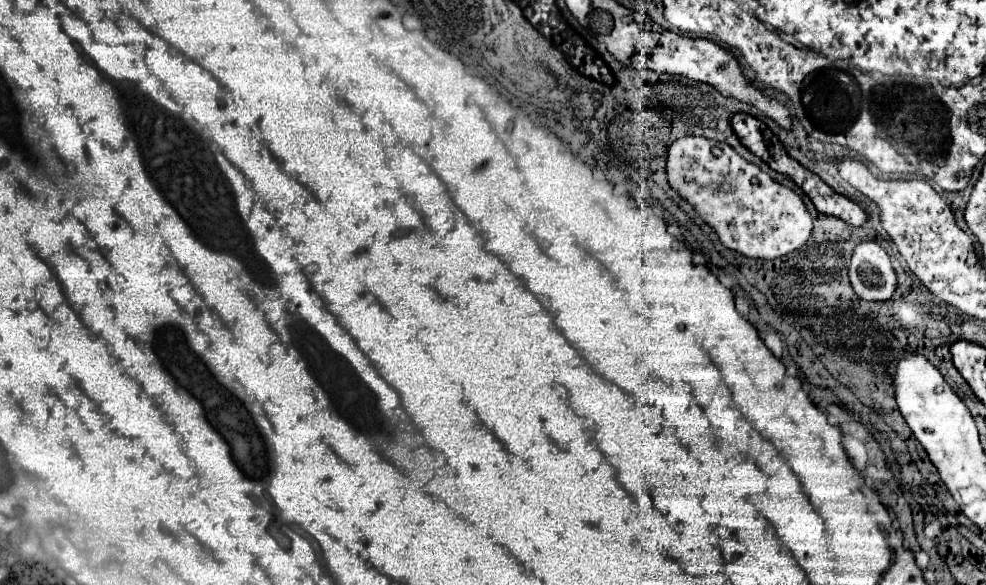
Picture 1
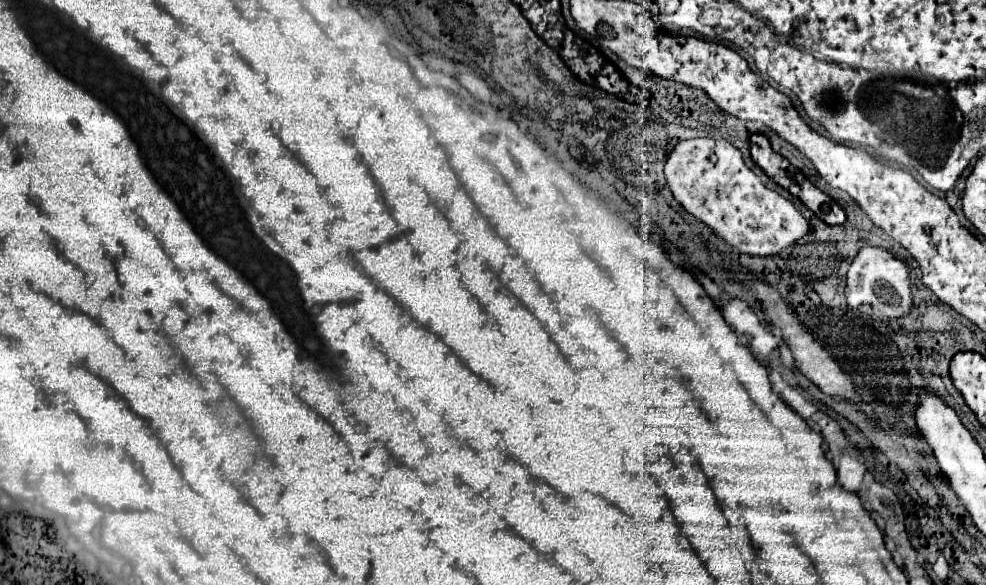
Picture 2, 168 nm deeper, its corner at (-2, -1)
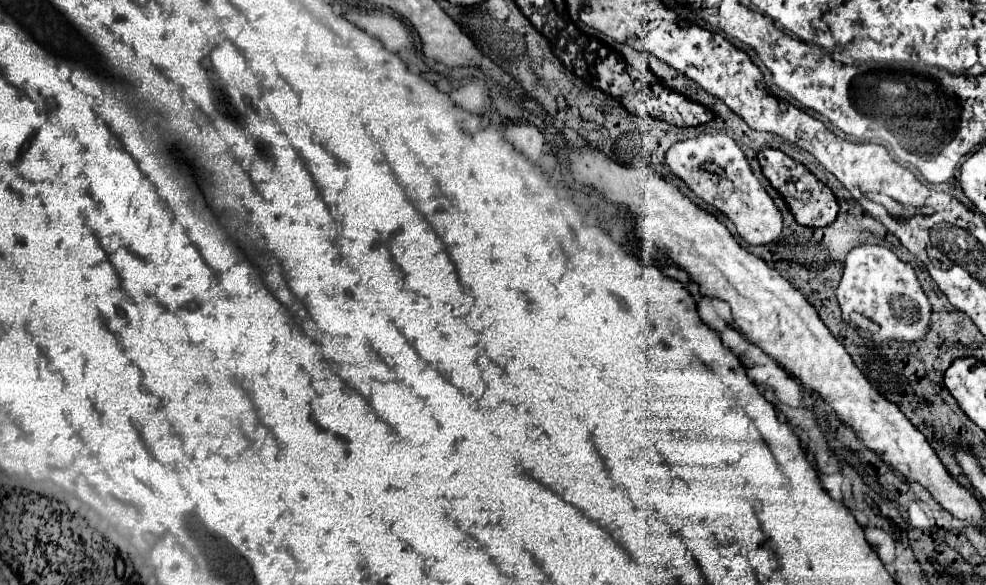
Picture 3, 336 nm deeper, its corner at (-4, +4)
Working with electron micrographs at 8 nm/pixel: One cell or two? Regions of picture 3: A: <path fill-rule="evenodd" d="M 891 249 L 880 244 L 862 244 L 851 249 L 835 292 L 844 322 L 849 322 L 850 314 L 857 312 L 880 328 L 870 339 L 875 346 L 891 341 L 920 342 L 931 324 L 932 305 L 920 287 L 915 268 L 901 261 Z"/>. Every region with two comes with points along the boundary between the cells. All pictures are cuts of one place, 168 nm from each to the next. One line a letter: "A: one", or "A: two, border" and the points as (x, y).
A: one

